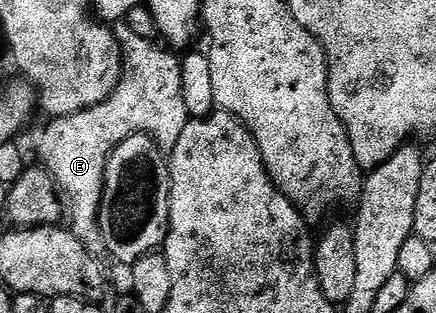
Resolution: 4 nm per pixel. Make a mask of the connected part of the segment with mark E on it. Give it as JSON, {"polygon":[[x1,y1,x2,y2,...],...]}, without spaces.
{"polygon":[[126,21,113,26,124,53,124,76,106,101,85,111,52,119,40,135,42,167,52,175,62,192,66,215,72,218,70,230,89,249,99,248,100,202,108,174,108,159,122,141,131,135,150,135,165,151,170,151,182,137,190,119,184,99,179,56,169,48,146,37,138,37]]}

